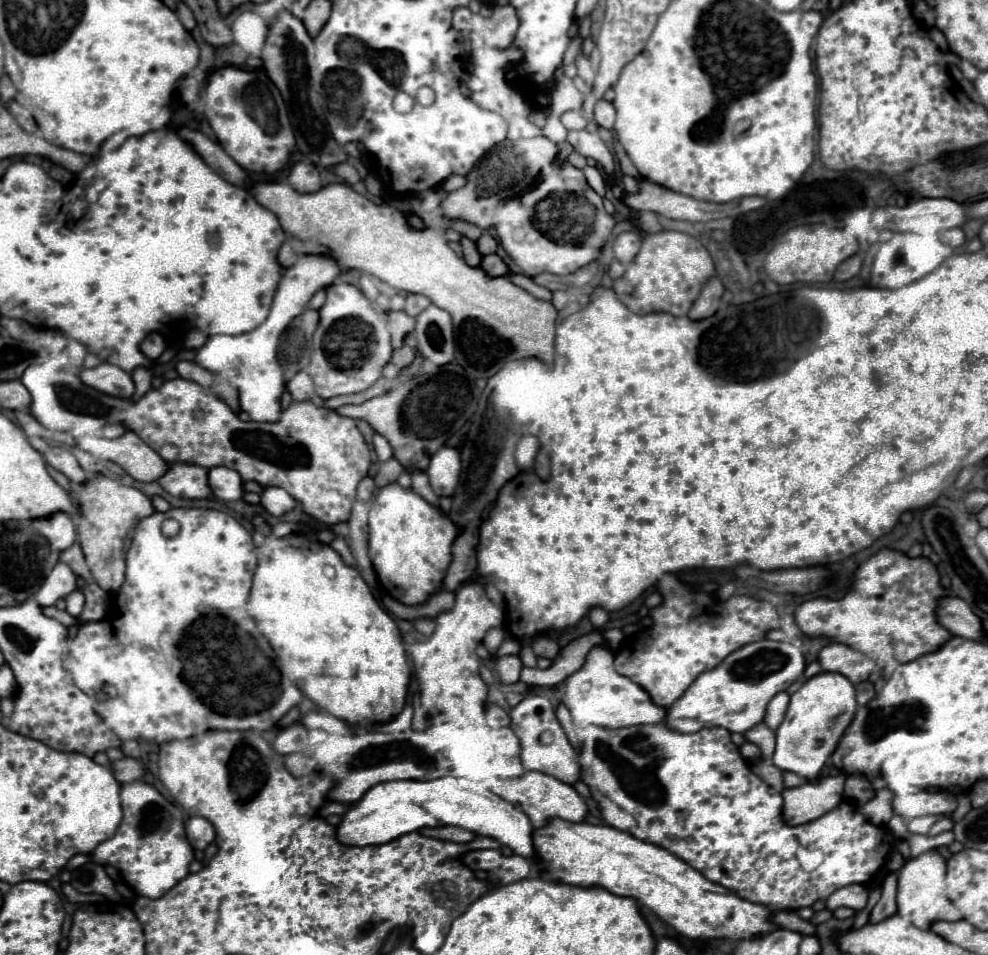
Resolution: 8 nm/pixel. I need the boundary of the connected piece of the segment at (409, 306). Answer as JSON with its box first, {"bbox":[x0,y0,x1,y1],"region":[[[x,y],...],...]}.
{"bbox":[405,295,429,317],"region":[[[407,295],[407,303],[405,303],[405,313],[409,317],[417,317],[425,307],[429,305],[429,299],[423,295]]]}

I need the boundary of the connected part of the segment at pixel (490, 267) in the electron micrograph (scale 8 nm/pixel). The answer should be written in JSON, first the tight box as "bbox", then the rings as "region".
{"bbox":[479,253,511,275],"region":[[[497,253],[481,257],[481,265],[479,267],[485,267],[485,271],[489,271],[489,275],[509,275],[511,273],[509,265]]]}

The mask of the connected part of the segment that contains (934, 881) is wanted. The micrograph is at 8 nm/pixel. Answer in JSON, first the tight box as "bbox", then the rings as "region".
{"bbox":[897,849,961,929],"region":[[[931,849],[919,857],[907,859],[907,863],[899,869],[899,885],[897,885],[897,913],[911,921],[919,929],[929,929],[933,921],[959,921],[961,911],[949,903],[945,895],[945,859],[937,849]]]}

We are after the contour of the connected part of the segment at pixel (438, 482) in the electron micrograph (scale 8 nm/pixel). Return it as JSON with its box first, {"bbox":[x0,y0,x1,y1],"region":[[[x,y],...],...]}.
{"bbox":[427,447,461,497],"region":[[[441,447],[437,455],[433,455],[429,467],[427,467],[427,477],[431,483],[431,489],[435,491],[437,497],[451,497],[461,473],[461,455],[455,447]]]}

